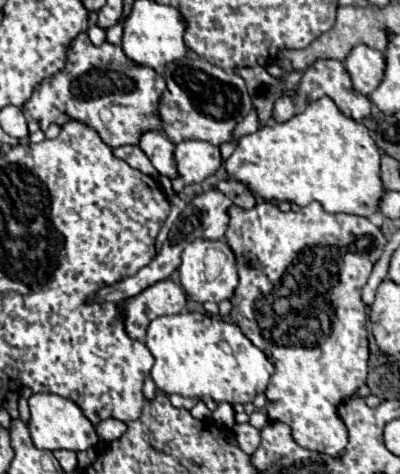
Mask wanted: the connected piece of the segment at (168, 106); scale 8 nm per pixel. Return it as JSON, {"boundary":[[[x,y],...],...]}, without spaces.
{"boundary":[[[183,57],[167,63],[161,75],[167,87],[159,99],[159,119],[163,133],[173,143],[201,139],[221,145],[231,139],[231,133],[237,125],[235,119],[243,119],[251,111],[251,99],[247,97],[245,81],[237,73],[225,73],[225,69],[219,69],[209,61]]]}

